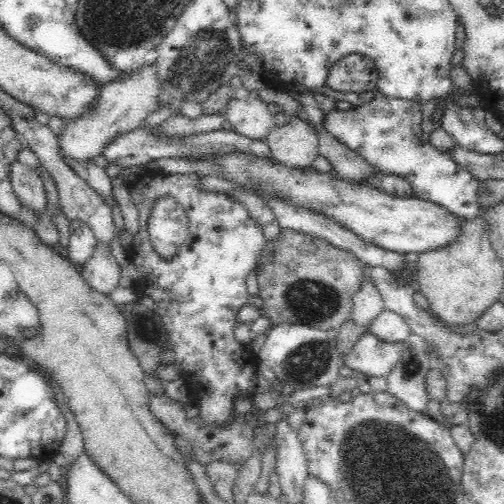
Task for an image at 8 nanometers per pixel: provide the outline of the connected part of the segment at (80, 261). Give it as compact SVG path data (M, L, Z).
M69 221L68 260L80 268L95 253L97 240L92 229L82 221Z

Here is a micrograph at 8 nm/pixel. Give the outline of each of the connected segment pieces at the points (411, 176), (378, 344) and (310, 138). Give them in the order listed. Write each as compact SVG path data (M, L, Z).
M376 95L370 102L349 110L330 110L322 116L322 127L342 144L357 152L382 175L399 174L409 181L412 196L428 200L444 207L446 211L472 219L478 214L478 186L480 181L466 168L437 150L431 143L422 142L422 112L420 103L414 100L400 100Z
M364 332L352 352L346 354L344 363L348 368L367 375L367 378L385 377L404 358L406 350L412 350L408 341L388 343L370 332Z
M287 117L284 126L274 127L264 138L272 156L286 166L310 167L319 155L315 126L300 117Z

